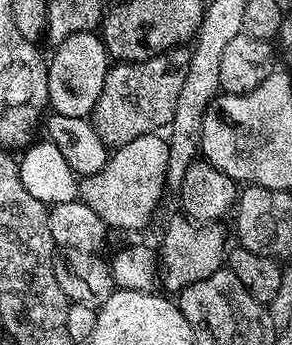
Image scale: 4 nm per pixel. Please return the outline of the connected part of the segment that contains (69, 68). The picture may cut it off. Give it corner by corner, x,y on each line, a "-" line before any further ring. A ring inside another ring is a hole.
94,31
77,32
62,41
54,53
47,64
49,108
66,117
91,116
110,68
110,56
101,36

